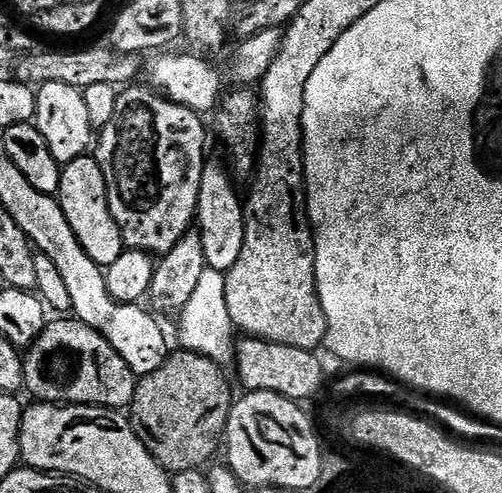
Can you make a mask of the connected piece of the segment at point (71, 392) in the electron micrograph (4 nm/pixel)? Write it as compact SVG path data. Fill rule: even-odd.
M53 319L33 340L24 354L25 384L32 400L47 405L98 405L104 409L128 410L138 378L123 363L119 351L91 327L76 319Z

